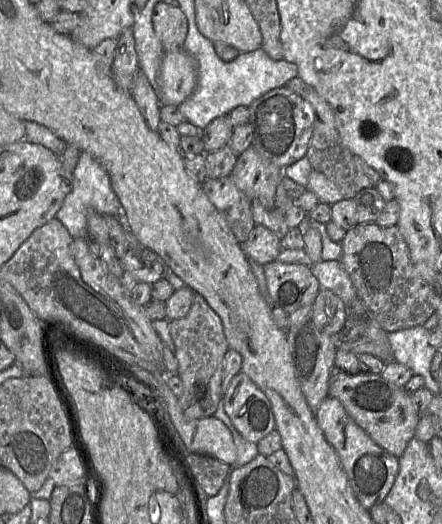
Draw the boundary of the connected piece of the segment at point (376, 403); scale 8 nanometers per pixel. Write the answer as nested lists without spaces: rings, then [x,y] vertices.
[[[337,367],[331,370],[329,377],[329,396],[341,402],[347,414],[383,449],[400,458],[408,443],[415,436],[420,413],[416,410],[411,397],[403,387],[388,382],[379,374],[349,374]]]

